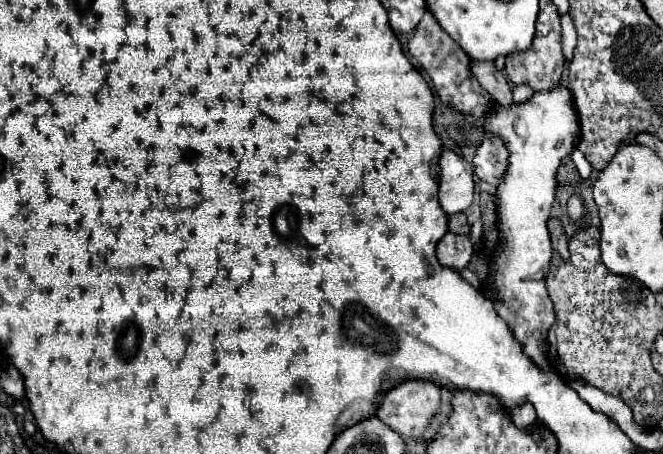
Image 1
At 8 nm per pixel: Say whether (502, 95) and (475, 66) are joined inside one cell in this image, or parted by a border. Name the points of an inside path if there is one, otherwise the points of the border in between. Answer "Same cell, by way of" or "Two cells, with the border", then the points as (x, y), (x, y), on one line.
Same cell, by way of (491, 83)

